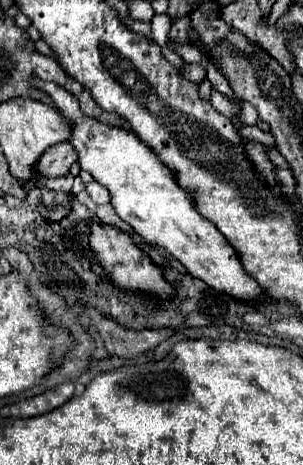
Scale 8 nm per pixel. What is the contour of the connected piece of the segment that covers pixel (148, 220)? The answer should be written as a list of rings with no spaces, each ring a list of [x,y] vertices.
[[[30,80],[34,90],[42,90],[52,98],[58,114],[70,124],[70,144],[78,154],[78,164],[82,170],[90,172],[96,182],[100,182],[110,192],[110,202],[116,214],[130,224],[148,244],[164,248],[168,254],[180,260],[180,264],[194,276],[206,282],[218,292],[226,292],[238,300],[256,300],[262,288],[254,278],[250,278],[238,254],[226,242],[222,232],[204,216],[200,216],[188,198],[188,194],[176,184],[170,170],[156,158],[156,154],[138,140],[132,130],[104,124],[100,120],[88,118],[80,112],[74,94],[58,86],[56,82]]]

